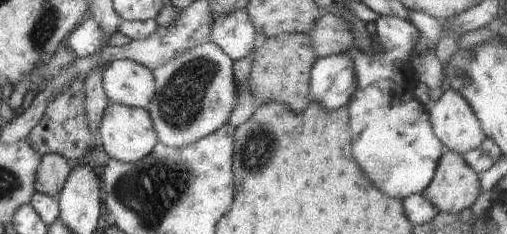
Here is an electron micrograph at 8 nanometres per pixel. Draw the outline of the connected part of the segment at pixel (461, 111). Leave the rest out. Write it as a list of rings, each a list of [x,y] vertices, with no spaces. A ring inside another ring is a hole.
[[[453,88],[443,91],[443,93],[428,107],[430,122],[437,136],[443,143],[445,149],[456,151],[464,156],[468,151],[479,148],[486,138],[481,123],[474,114],[472,107],[467,100]]]

